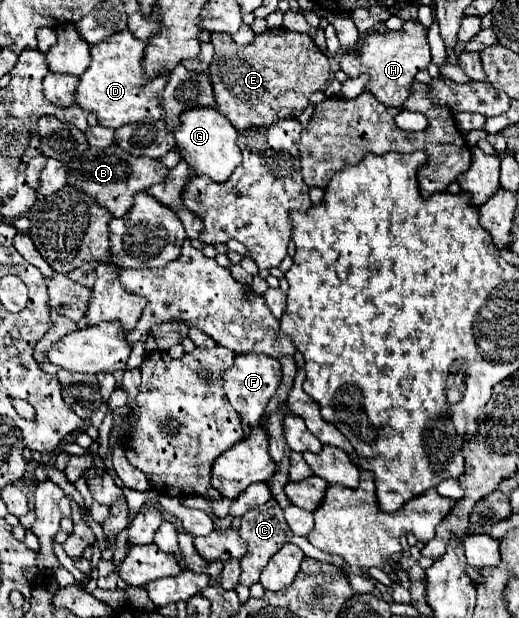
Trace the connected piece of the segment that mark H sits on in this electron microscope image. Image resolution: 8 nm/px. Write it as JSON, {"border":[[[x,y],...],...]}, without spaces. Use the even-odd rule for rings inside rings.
{"border":[[[406,22],[402,30],[398,32],[372,32],[368,34],[362,44],[348,52],[342,54],[340,58],[340,68],[346,72],[348,78],[356,78],[360,74],[368,74],[370,80],[364,86],[364,92],[370,92],[388,108],[400,108],[404,100],[410,94],[410,84],[414,82],[416,70],[426,70],[430,64],[430,46],[426,38],[426,28],[420,22]],[[384,44],[390,44],[384,50]]]}

